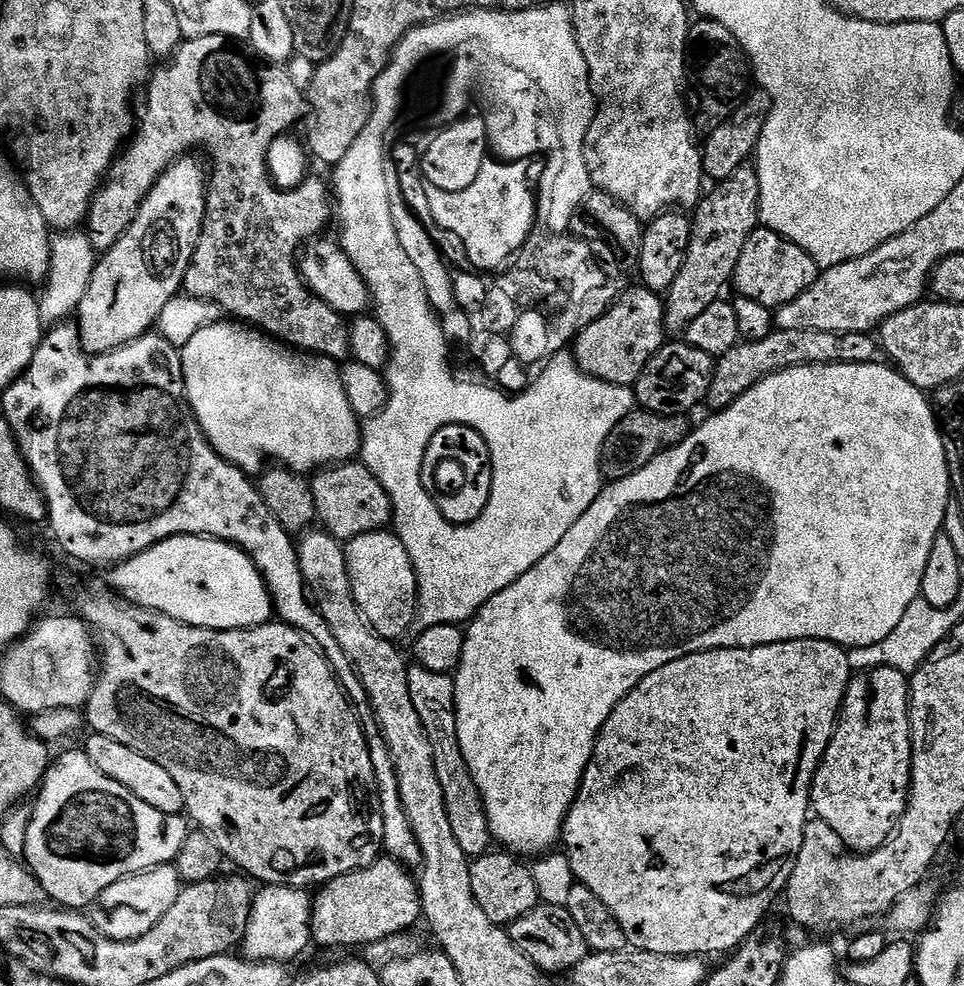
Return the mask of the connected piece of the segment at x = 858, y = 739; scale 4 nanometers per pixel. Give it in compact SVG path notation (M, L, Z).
M869 668L866 672L853 675L844 695L844 706L840 710L836 732L832 736L832 741L828 743L828 749L825 750L824 757L820 759L820 765L816 768L816 773L812 779L810 808L815 819L830 826L830 830L834 830L834 834L838 834L838 838L842 838L842 842L850 852L863 854L881 848L887 840L892 839L892 833L900 827L902 814L908 808L908 788L912 784L912 731L908 717L908 682L909 677L905 673L893 668Z

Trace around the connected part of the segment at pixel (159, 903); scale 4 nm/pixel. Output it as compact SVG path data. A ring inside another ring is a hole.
M163 864L157 868L151 868L149 872L139 872L136 876L127 876L114 886L107 888L96 899L96 903L90 908L90 923L108 940L137 940L142 934L150 934L154 926L174 906L182 887L182 881L172 864Z

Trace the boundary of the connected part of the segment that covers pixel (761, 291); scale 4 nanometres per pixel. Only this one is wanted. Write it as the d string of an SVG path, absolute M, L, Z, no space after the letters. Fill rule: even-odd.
M758 226L750 238L746 238L746 246L742 246L742 258L738 258L732 284L739 295L775 310L806 294L821 271L820 265L814 262L810 254L806 254L806 250L802 250L802 246L790 242L785 236L779 236L774 230Z

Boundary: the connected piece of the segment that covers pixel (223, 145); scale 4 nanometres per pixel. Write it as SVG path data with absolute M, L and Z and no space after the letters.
M194 36L188 39L185 39L183 43L181 43L179 50L174 53L170 59L167 61L168 68L160 68L151 73L146 81L146 89L148 88L148 93L144 96L144 109L139 109L138 112L138 123L135 125L134 131L126 145L123 149L121 155L116 157L116 160L112 164L112 169L108 172L107 176L104 177L101 185L99 188L96 189L95 196L92 197L91 204L88 205L88 219L86 221L86 235L88 241L90 242L90 246L96 251L97 254L103 254L105 252L109 252L109 250L114 246L114 242L118 242L118 238L126 231L126 229L130 226L130 222L136 217L136 212L140 208L140 203L146 199L148 196L148 191L151 190L154 185L156 184L156 179L168 169L168 167L172 164L175 164L177 159L183 157L185 154L191 153L188 152L191 148L204 148L204 152L206 155L212 159L212 168L210 164L210 175L207 177L206 183L208 185L208 201L206 202L206 214L204 215L204 225L202 226L202 234L198 238L198 246L194 250L194 254L192 255L192 261L190 262L190 266L186 270L186 274L184 275L184 287L183 291L187 293L187 295L193 296L194 298L198 298L199 300L209 300L210 303L218 305L220 307L221 313L227 314L228 312L230 315L229 317L235 318L237 321L243 322L249 326L255 326L259 331L297 349L303 350L306 352L314 352L317 356L331 356L333 358L340 358L340 355L347 353L350 348L350 332L349 329L346 327L346 320L343 315L337 313L334 309L332 309L326 302L317 299L315 293L311 291L305 284L303 278L300 276L300 269L298 267L298 253L307 245L309 242L315 241L317 237L321 235L320 232L323 230L324 227L327 226L328 223L333 223L334 220L334 196L333 193L330 191L329 185L323 184L320 180L312 180L312 178L305 179L304 183L299 184L297 188L290 188L287 190L281 190L276 187L275 184L272 182L272 177L268 175L268 151L270 150L270 146L273 144L274 141L277 140L279 136L291 133L293 131L292 127L295 126L296 123L303 121L306 116L306 96L305 93L302 91L301 85L300 88L298 85L295 84L294 81L291 80L290 77L284 73L285 69L280 66L273 66L267 62L261 62L255 55L249 54L247 51L246 53L243 52L243 47L237 46L233 41L229 40L226 36Z

